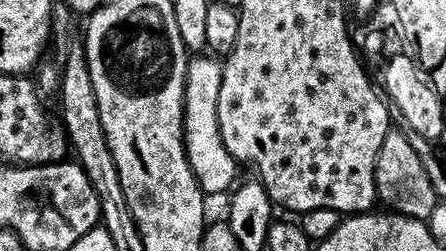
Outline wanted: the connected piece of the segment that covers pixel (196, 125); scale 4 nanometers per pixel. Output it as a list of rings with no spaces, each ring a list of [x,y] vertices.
[[[205,57],[190,58],[185,78],[185,152],[202,192],[212,197],[220,191],[228,192],[234,186],[239,164],[231,157],[231,153],[227,153],[227,145],[223,145],[223,137],[219,133],[222,64],[213,57],[201,58]]]

